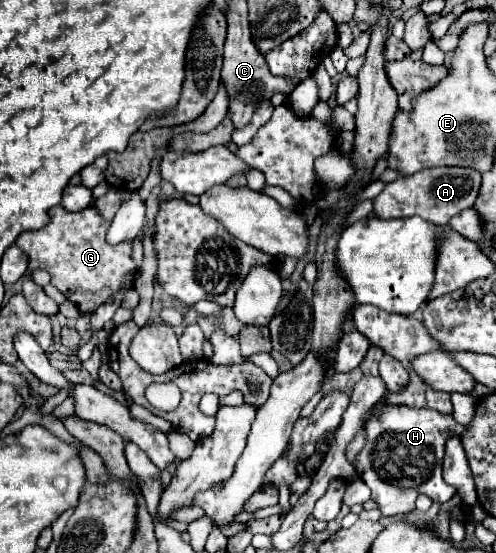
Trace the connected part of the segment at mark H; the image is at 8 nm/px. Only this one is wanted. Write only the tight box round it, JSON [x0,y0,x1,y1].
[356,407,466,517]

